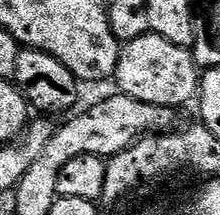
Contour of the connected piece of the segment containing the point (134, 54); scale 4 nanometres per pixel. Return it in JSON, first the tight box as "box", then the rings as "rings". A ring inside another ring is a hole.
{"box":[116,33,199,107],"rings":[[[148,33],[121,45],[121,57],[117,61],[116,88],[129,97],[152,105],[180,107],[199,93],[199,70],[193,58],[192,48],[171,43],[163,35]]]}

